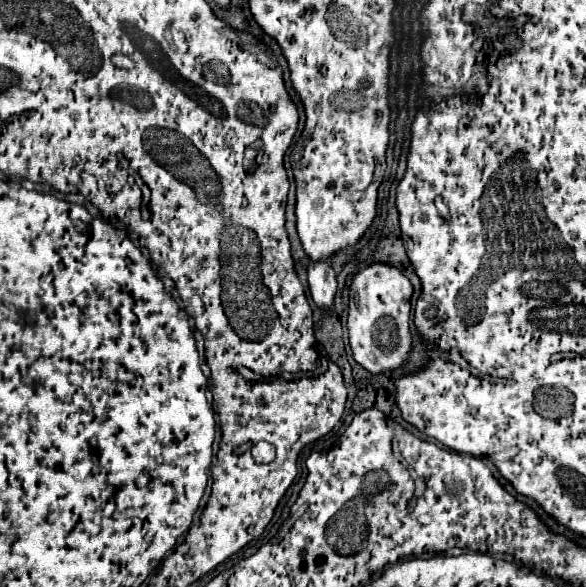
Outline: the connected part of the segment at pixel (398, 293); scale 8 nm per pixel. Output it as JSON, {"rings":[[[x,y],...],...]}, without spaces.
{"rings":[[[373,263],[363,271],[355,273],[349,287],[349,343],[353,357],[369,373],[383,373],[387,369],[397,369],[405,363],[411,349],[409,313],[411,313],[411,281],[389,263]]]}

